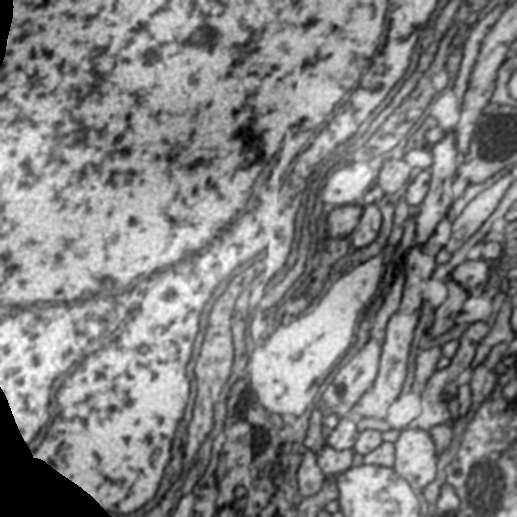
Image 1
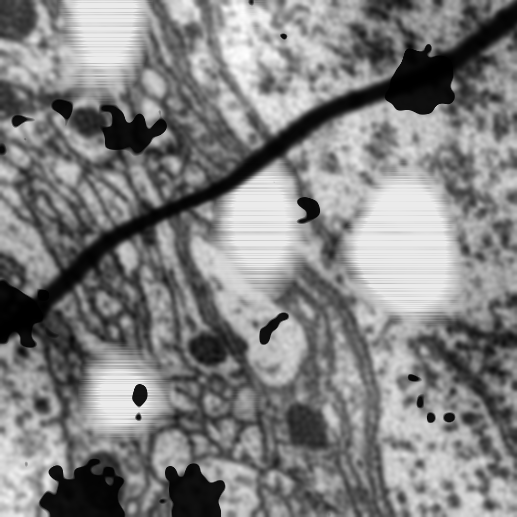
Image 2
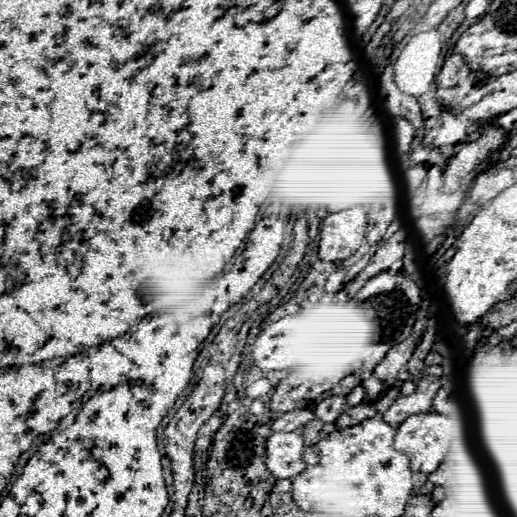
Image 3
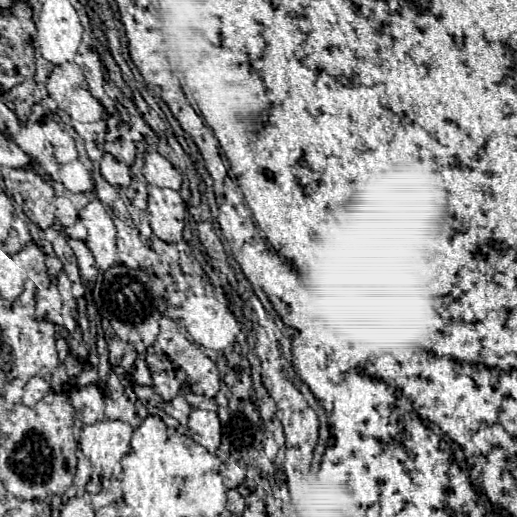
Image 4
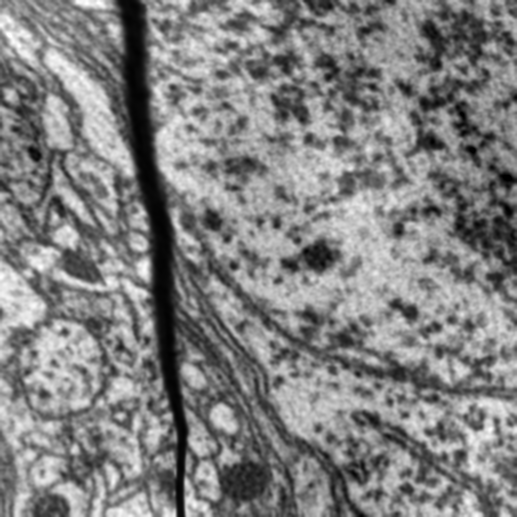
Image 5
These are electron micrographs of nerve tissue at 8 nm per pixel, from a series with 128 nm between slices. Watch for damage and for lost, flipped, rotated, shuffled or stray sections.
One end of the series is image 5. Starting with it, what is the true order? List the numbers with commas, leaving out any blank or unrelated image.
5, 4, 3, 2, 1

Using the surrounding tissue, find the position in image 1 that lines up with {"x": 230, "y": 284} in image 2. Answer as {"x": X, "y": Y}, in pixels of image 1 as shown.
{"x": 334, "y": 311}

